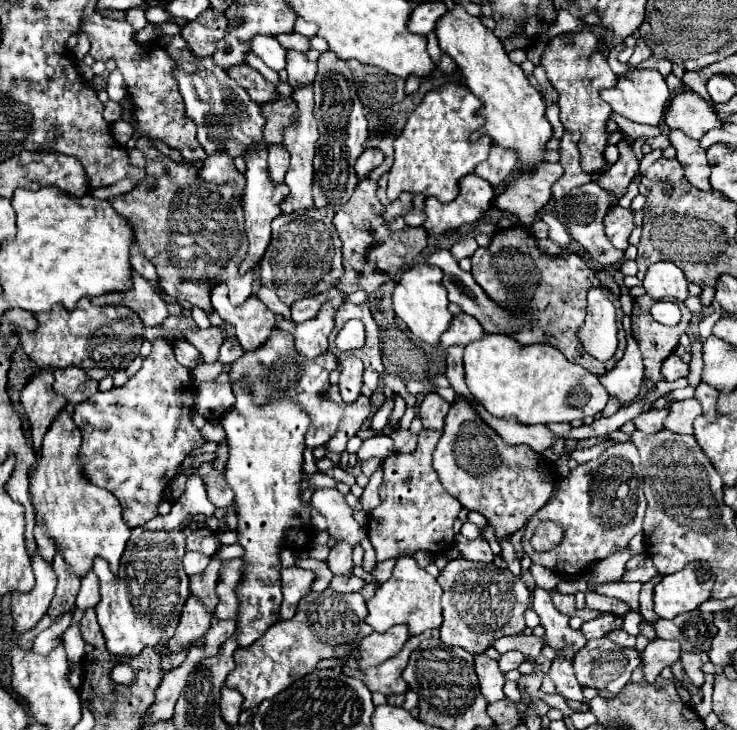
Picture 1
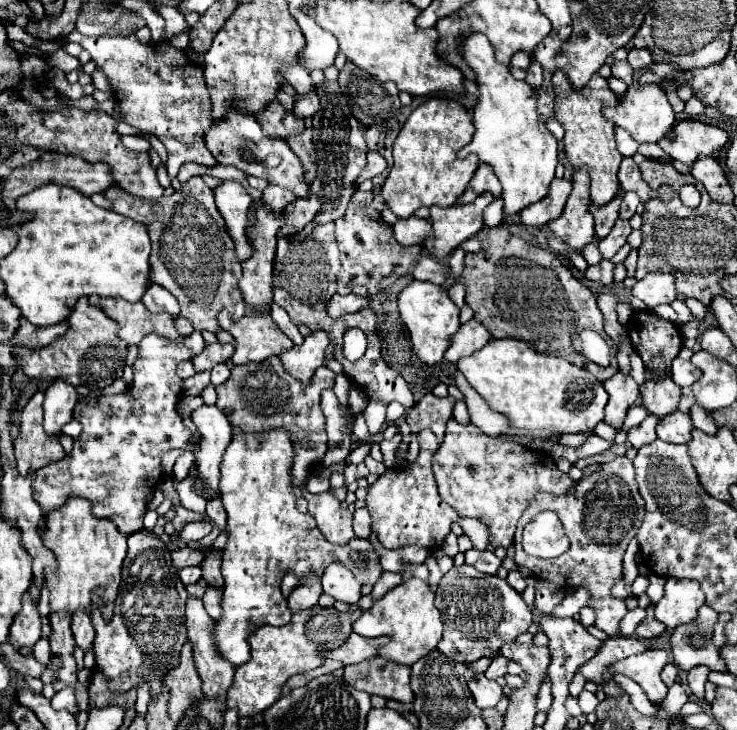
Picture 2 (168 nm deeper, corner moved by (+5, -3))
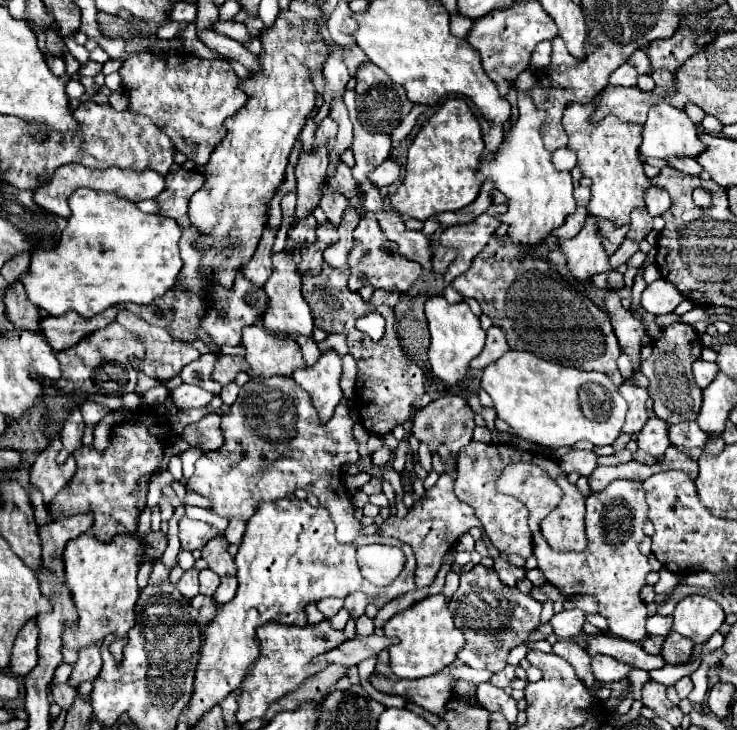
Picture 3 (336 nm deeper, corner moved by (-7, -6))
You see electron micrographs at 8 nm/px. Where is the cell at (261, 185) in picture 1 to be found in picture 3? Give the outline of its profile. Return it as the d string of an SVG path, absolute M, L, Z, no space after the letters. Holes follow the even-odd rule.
M286 250L280 254L274 254L274 272L268 278L264 290L270 296L270 306L262 316L262 324L266 330L270 330L272 334L282 334L282 336L296 336L296 334L304 334L304 336L312 336L314 330L314 318L310 312L310 306L304 302L302 294L300 294L300 270L298 270L298 262L294 260L294 254L288 254Z

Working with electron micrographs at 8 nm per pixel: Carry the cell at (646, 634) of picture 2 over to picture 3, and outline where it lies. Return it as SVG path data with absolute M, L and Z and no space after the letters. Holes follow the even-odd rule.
M670 632L670 636L668 636L666 642L664 642L662 656L664 656L666 664L680 666L680 664L690 662L690 658L692 658L692 648L694 648L694 642L692 642L690 638L684 638L684 636L680 636L680 634Z

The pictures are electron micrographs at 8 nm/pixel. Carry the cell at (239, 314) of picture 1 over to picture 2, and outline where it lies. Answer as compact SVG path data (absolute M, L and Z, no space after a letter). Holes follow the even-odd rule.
M220 311L218 323L236 339L236 351L232 355L234 365L264 361L270 355L280 355L284 349L292 347L292 341L280 331L268 313L254 313L240 321L232 321L228 311Z

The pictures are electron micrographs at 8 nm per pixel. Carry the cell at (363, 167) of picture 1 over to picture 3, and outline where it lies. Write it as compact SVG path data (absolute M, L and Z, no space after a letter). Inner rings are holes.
M386 160L384 164L380 164L374 172L368 174L368 180L372 182L372 186L382 188L382 186L390 186L394 182L398 182L400 178L400 166L394 160Z

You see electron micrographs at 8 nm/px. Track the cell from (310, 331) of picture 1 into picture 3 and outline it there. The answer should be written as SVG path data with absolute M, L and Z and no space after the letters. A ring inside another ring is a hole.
M328 350L320 356L320 360L314 366L296 370L292 374L292 378L310 394L322 424L332 418L334 408L344 398L340 390L340 372L342 372L340 356L336 354L336 350Z

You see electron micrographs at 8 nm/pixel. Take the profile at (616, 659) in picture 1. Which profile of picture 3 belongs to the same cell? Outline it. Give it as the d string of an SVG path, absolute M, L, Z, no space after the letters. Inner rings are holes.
M646 636L646 640L642 642L644 650L648 654L660 654L660 646L664 644L664 638L662 636Z

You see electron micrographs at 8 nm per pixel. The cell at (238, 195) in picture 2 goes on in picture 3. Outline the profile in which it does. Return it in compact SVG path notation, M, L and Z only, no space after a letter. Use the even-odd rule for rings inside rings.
M266 228L258 242L256 254L244 266L244 278L248 278L254 286L264 288L264 282L272 274L272 244L274 244L274 234L270 228Z

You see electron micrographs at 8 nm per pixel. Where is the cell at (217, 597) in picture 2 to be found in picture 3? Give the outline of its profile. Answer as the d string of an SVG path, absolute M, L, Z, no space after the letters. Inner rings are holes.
M224 576L220 588L218 588L216 594L214 594L214 600L218 600L218 602L228 602L228 600L236 594L236 588L238 588L236 576Z

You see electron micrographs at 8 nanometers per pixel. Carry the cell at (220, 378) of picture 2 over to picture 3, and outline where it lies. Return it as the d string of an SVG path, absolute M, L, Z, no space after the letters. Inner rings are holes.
M234 382L222 388L222 392L220 392L220 398L224 400L224 404L226 404L226 406L232 406L232 402L238 398L238 390L240 390L240 388L238 388Z

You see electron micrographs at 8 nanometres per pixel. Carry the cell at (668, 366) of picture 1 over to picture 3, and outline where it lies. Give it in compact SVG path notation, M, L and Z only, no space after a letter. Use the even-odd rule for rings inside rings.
M696 360L694 366L692 366L692 372L694 372L694 378L696 378L696 384L700 388L706 388L718 374L718 364L716 362L704 362L704 360Z

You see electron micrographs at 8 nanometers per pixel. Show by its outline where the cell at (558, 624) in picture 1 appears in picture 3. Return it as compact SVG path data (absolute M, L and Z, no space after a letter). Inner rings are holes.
M608 634L588 636L586 650L588 650L590 656L606 654L606 656L612 656L620 662L626 662L626 664L634 666L634 668L642 668L642 670L654 670L654 668L666 666L664 658L660 658L660 654L652 656L638 642L626 642L622 638L608 636Z

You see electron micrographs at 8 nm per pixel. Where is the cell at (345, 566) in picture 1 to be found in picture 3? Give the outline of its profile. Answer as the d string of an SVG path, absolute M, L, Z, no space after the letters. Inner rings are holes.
M354 592L344 600L344 608L350 612L350 618L354 618L354 620L364 614L366 604L368 604L368 598L364 592Z

